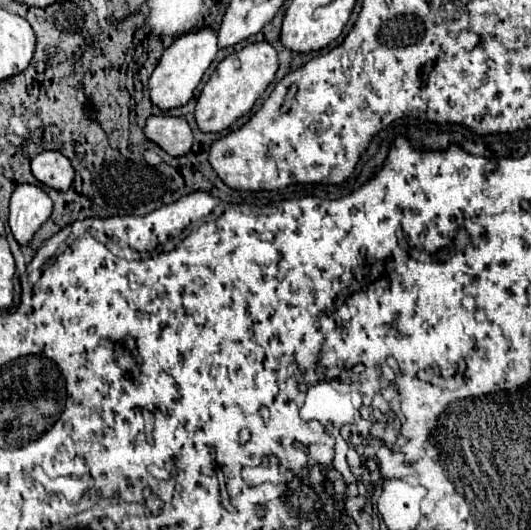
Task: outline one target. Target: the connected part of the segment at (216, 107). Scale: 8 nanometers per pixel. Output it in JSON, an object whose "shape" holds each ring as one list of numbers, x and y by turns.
{"shape":[[265,41,247,45,241,51,225,57,219,63,219,67,211,73,211,79,205,83,197,99,197,107,195,107,197,127,203,133,219,133,227,129,233,121,237,121,239,117,251,111,255,101,275,79,275,71,277,71,277,51]]}

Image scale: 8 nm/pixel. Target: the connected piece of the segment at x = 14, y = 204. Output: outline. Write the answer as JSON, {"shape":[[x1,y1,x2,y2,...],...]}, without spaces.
{"shape":[[19,185,11,195,9,227,19,245,27,245,35,231,49,219,53,201,35,185]]}

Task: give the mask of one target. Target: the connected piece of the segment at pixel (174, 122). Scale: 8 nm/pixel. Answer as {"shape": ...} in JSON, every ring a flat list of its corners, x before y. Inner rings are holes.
{"shape":[[149,117,145,125,145,135,171,157,187,155,193,145,191,129,181,117]]}

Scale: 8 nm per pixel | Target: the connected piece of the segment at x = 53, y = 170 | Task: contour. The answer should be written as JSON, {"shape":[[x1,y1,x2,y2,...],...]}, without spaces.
{"shape":[[43,151,31,159,33,175,47,187,67,191,73,181,73,167,59,151]]}

